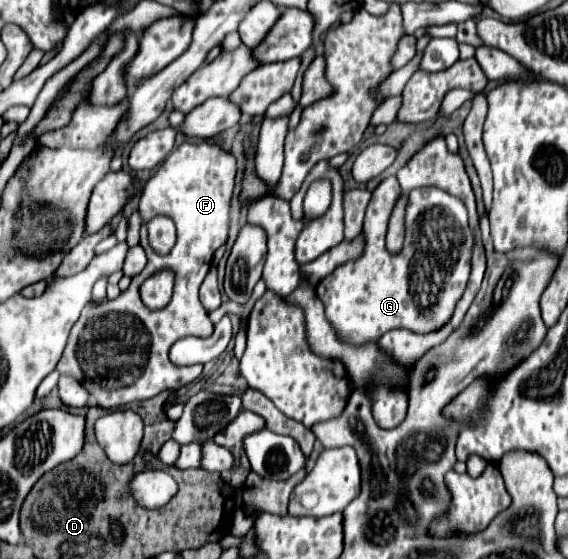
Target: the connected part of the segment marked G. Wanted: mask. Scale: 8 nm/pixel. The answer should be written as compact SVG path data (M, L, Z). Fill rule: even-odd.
M388 176L376 186L364 218L362 256L340 264L316 286L316 294L326 308L326 318L342 342L362 346L376 342L394 328L406 328L416 334L440 330L452 318L456 302L468 286L474 234L468 226L468 212L462 200L438 188L418 188L410 192L406 214L406 228L410 228L410 232L406 234L404 250L392 256L384 240L388 218L398 196L400 186L396 176Z

